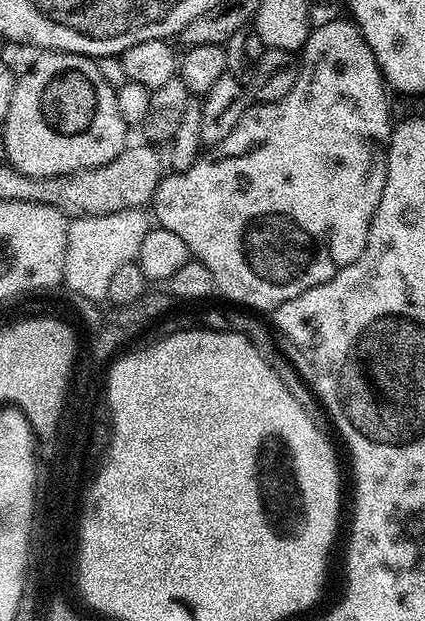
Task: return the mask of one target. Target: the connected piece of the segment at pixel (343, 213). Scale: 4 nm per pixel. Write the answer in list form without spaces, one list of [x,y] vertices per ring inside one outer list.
[[[334,18],[324,25],[312,27],[309,38],[301,49],[298,62],[297,82],[293,82],[293,90],[289,90],[285,98],[268,104],[252,103],[247,112],[241,114],[241,122],[233,126],[233,134],[229,134],[229,138],[214,145],[208,151],[211,152],[208,156],[207,153],[200,155],[199,159],[193,162],[193,166],[189,166],[189,170],[164,175],[155,191],[153,209],[155,208],[154,219],[158,227],[173,230],[173,234],[177,234],[181,242],[185,242],[188,253],[194,259],[200,260],[205,270],[209,270],[209,274],[213,274],[213,282],[220,297],[228,296],[235,303],[232,305],[242,306],[247,310],[279,308],[281,302],[289,302],[289,298],[297,298],[297,294],[323,284],[326,280],[332,280],[341,269],[355,261],[361,254],[361,250],[365,250],[365,242],[369,238],[369,226],[381,202],[381,190],[385,190],[387,147],[391,141],[393,127],[391,104],[387,101],[389,89],[373,50],[369,50],[365,38],[359,33],[358,24],[347,18],[344,20]]]

